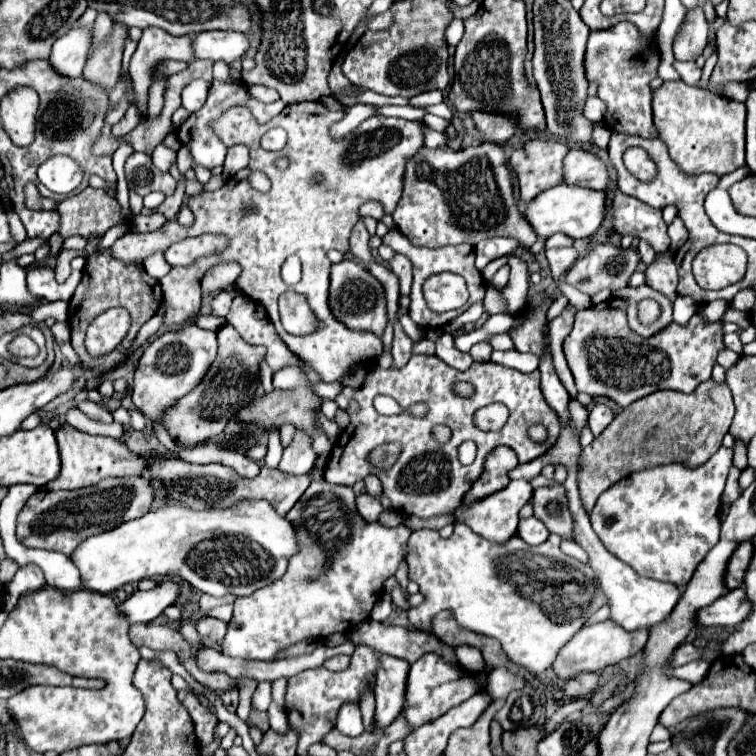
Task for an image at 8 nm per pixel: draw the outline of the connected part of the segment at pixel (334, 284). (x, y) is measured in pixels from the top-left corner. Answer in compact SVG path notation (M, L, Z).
M343 260L331 266L331 286L329 286L329 308L333 316L343 322L349 330L357 332L373 332L375 336L383 336L387 314L385 314L385 290L369 270L365 270L355 260Z

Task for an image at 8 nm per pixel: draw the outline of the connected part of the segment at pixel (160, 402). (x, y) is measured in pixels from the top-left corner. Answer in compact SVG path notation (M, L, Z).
M187 324L185 328L177 332L165 332L151 342L135 370L133 378L133 390L131 398L133 404L143 416L147 416L151 422L161 420L165 410L173 406L179 398L189 394L201 378L207 374L209 366L213 364L217 356L217 334L211 330L203 330L197 324Z

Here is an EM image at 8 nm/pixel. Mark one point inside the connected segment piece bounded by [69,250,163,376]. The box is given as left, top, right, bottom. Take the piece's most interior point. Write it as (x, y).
(106, 282)

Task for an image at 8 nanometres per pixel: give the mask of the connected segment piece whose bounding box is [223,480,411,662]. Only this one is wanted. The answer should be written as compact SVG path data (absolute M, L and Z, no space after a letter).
M325 480L311 482L309 488L305 490L305 494L299 498L299 502L289 510L287 518L289 518L289 522L291 522L291 524L295 526L295 530L297 530L297 538L299 538L301 550L299 550L297 556L291 558L289 568L287 568L287 572L285 572L283 578L279 578L277 582L273 582L273 584L269 584L269 586L265 586L265 588L261 588L261 590L255 590L255 592L253 592L251 596L247 596L247 598L237 598L237 600L235 600L235 612L233 612L235 616L233 616L233 622L229 622L227 636L225 636L225 640L223 640L223 654L225 654L225 656L243 658L243 660L265 660L265 662L271 662L271 660L277 658L277 654L279 654L281 650L285 650L285 648L289 648L289 646L293 646L293 644L297 644L297 642L303 642L303 640L307 640L307 638L325 638L325 636L329 636L329 634L333 634L333 632L347 632L347 630L355 628L357 624L361 624L363 620L369 618L371 608L375 606L377 598L379 598L381 592L383 592L383 582L395 574L399 562L405 558L405 554L407 554L407 538L411 536L411 530L405 528L403 524L399 524L397 528L385 528L385 526L381 526L379 522L365 522L365 520L357 514L357 510L355 510L355 494L353 494L353 490L347 488L347 486L331 486L331 484L325 482Z

